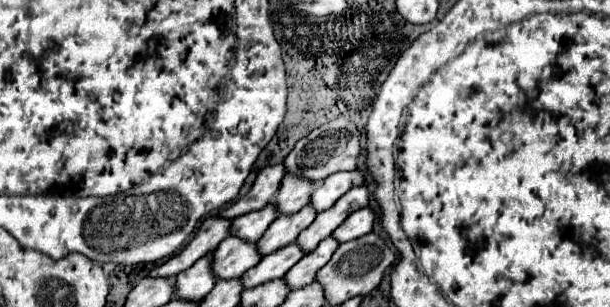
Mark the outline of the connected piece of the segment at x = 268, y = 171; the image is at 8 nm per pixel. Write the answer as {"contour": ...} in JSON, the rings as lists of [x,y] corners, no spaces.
{"contour":[[[285,163],[263,167],[259,171],[251,191],[245,197],[241,197],[235,205],[227,207],[221,215],[229,215],[229,219],[233,219],[233,217],[239,217],[239,215],[245,215],[249,211],[257,211],[257,209],[265,207],[275,197],[275,193],[279,191],[281,179],[285,177],[285,173],[287,173]]]}

